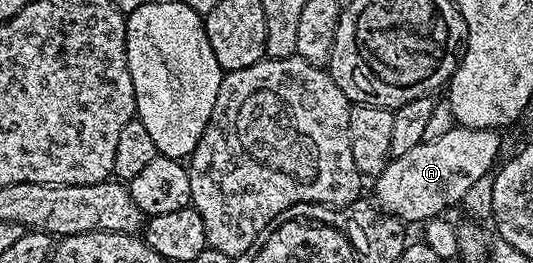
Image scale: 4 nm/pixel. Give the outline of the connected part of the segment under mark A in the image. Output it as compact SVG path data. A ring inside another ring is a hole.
M451 128L436 138L420 141L418 147L410 147L406 155L389 160L374 181L379 208L405 223L425 223L447 214L451 205L458 204L484 176L487 178L493 172L501 134L495 129Z

